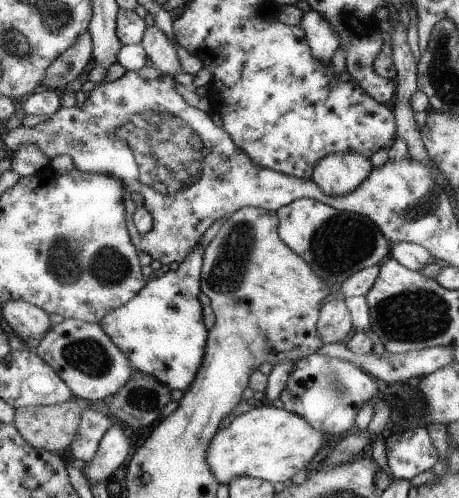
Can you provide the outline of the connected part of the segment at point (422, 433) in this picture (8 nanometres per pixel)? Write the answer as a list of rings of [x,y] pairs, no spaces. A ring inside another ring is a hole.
[[[410,428],[384,440],[386,458],[396,480],[412,480],[415,476],[439,466],[438,450],[432,444],[427,428]]]

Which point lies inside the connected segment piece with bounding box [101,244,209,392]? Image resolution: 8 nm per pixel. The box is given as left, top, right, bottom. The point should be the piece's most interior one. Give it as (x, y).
(162, 331)

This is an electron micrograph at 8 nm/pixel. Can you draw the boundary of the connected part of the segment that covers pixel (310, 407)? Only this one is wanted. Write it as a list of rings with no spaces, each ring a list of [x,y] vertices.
[[[318,352],[294,361],[294,370],[279,398],[288,412],[302,416],[316,431],[320,430],[326,436],[339,441],[340,434],[354,424],[354,416],[360,406],[376,400],[376,394],[378,386],[362,368],[351,361]]]

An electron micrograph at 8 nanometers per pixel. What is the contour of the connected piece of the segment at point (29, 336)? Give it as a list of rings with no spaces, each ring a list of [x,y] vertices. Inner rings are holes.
[[[26,300],[3,302],[3,314],[15,334],[27,341],[40,341],[51,332],[54,322],[50,314]]]

